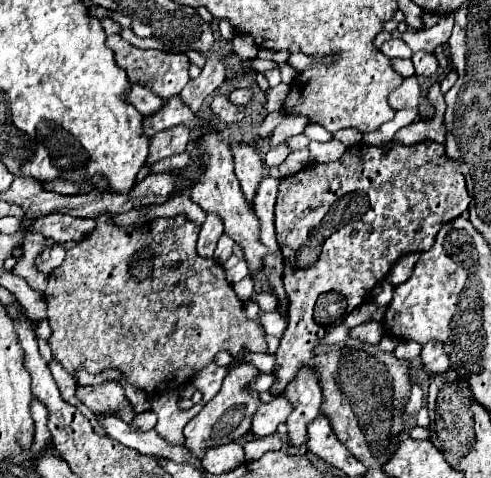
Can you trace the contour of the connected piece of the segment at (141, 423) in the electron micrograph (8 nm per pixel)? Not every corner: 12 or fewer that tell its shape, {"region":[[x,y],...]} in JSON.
{"region":[[153,411],[137,413],[133,429],[151,431],[157,423]]}

